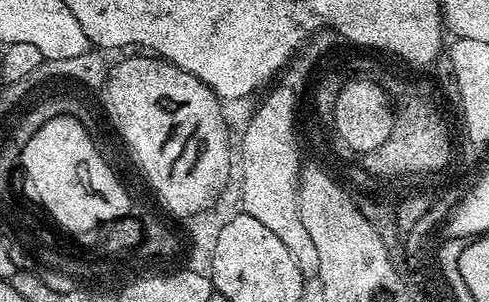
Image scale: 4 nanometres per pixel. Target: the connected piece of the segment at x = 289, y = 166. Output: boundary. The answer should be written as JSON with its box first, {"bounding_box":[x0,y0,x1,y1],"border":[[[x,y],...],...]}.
{"bounding_box":[241,88,317,278],"border":[[[286,88],[278,89],[269,101],[257,102],[258,114],[241,130],[244,135],[244,154],[246,155],[246,179],[244,188],[245,213],[252,219],[260,219],[284,247],[296,259],[303,278],[315,274],[317,259],[314,246],[302,224],[298,222],[298,214],[294,210],[294,197],[291,182],[294,181],[295,154],[291,132],[291,92]]]}

